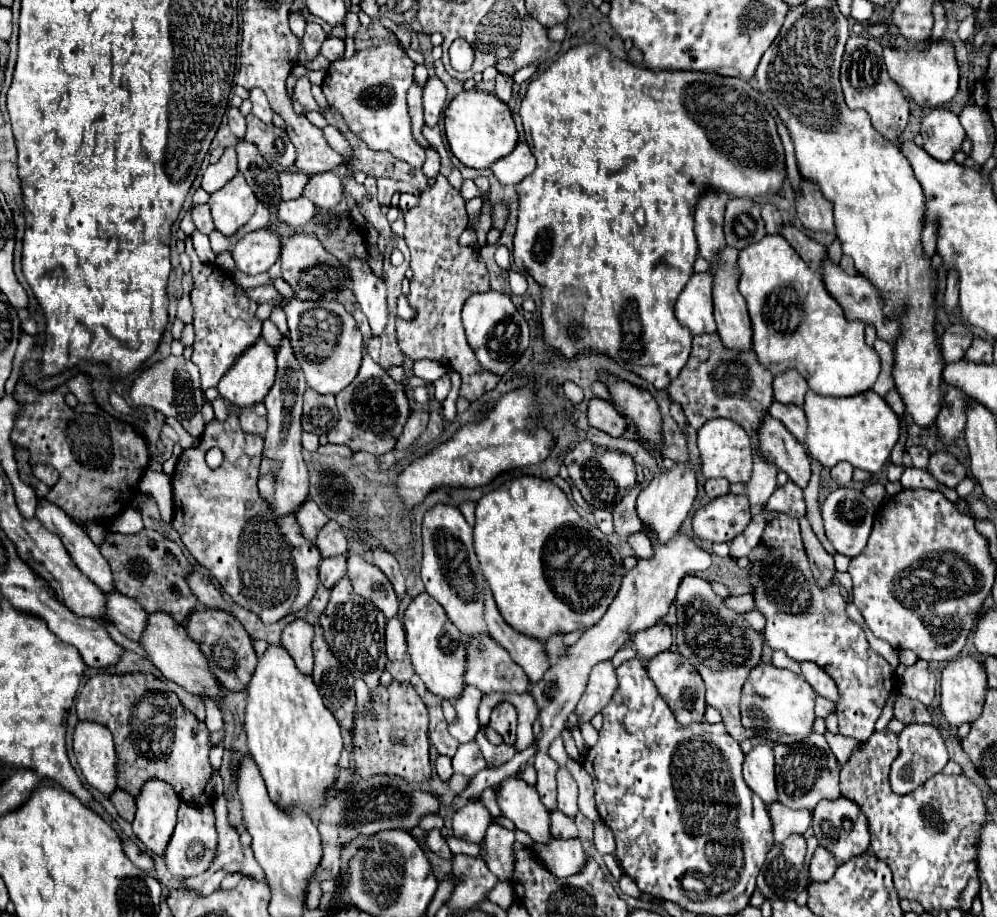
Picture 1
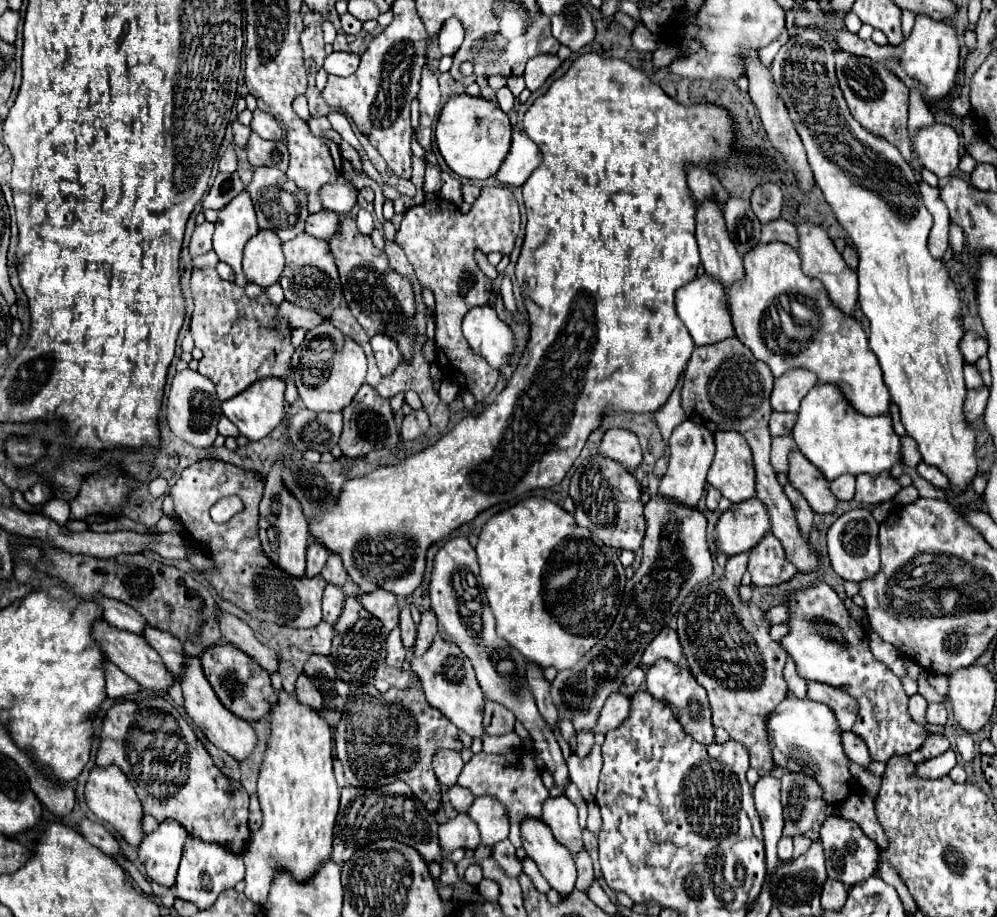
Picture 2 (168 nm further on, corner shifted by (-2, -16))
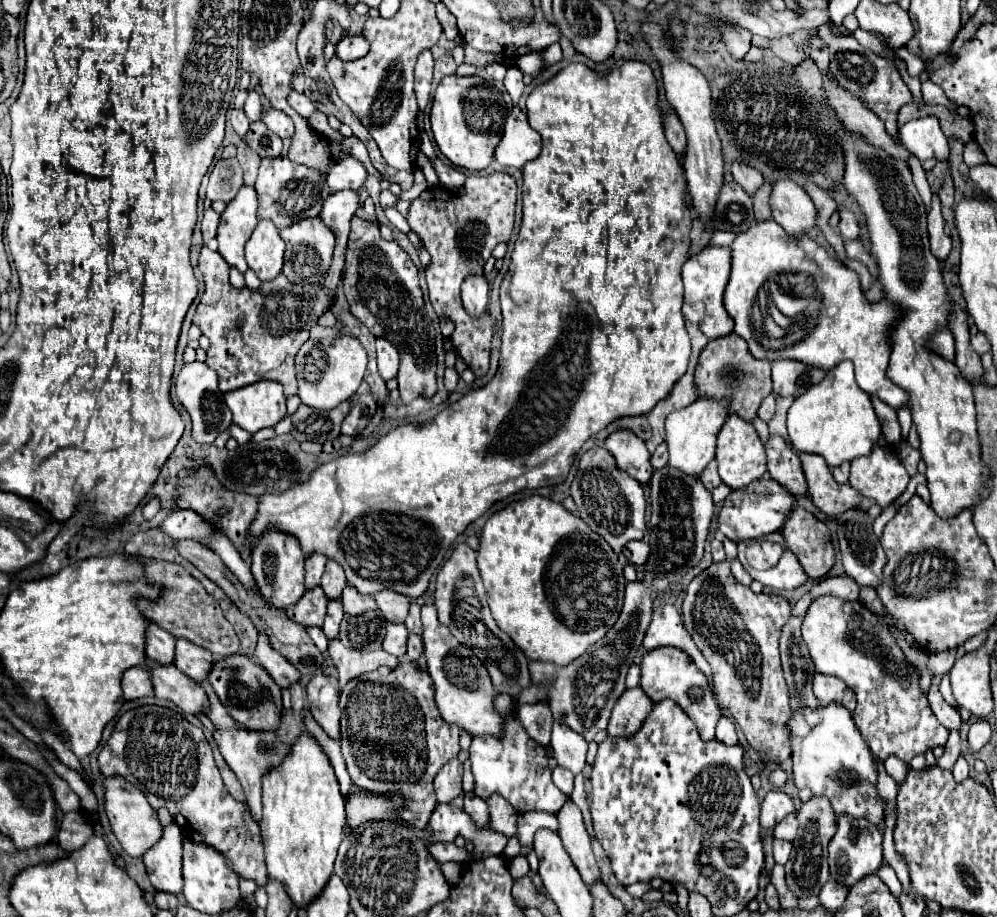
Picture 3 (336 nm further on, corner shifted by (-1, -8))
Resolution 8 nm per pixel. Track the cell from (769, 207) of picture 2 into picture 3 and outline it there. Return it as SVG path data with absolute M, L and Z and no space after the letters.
M732 162L732 176L748 194L752 194L754 190L758 190L764 184L762 174L742 162Z

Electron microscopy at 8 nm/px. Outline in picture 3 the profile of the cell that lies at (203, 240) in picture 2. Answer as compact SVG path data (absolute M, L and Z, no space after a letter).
M208 208L208 210L204 212L204 218L202 218L202 236L204 236L206 242L216 236L218 222L220 222L220 214L216 214L212 208Z

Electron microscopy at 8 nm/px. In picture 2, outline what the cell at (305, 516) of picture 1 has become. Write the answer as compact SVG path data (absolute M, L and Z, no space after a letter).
M313 538L306 551L305 576L315 576L315 574L319 574L321 568L323 568L323 564L327 562L327 556L329 556L327 548L325 548L319 540Z

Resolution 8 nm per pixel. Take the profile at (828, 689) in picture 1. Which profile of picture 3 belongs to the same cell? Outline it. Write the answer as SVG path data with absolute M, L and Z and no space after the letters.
M816 674L814 676L814 694L816 694L816 698L822 706L836 702L836 704L846 706L850 712L854 712L854 706L856 706L854 692L852 692L852 698L850 698L850 688L842 680L838 680L836 676Z

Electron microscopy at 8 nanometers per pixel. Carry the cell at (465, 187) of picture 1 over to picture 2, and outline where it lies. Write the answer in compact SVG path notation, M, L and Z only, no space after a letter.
M443 172L443 174L441 174L441 180L443 180L443 186L441 186L439 198L449 200L449 202L453 202L455 206L461 206L461 204L463 204L461 180L459 180L459 178L455 178L451 172Z

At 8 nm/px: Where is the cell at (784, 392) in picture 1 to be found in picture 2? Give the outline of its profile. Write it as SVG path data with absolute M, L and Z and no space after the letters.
M791 368L781 378L775 380L773 394L771 394L771 406L777 412L799 412L801 400L807 396L807 392L817 384L815 374L805 368Z

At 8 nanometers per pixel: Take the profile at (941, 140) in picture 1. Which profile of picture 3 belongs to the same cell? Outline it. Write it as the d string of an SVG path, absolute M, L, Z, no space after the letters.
M922 116L922 118L906 122L904 126L900 126L898 136L900 136L902 144L918 160L936 158L936 160L944 162L950 156L948 138L940 130L936 116Z

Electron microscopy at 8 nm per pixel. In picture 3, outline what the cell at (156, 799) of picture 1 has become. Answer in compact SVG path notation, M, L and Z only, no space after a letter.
M176 824L164 826L162 840L144 854L148 878L156 892L182 892L182 844L180 828Z

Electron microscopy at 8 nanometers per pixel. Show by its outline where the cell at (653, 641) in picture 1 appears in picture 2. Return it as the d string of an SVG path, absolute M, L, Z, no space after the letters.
M663 628L663 632L659 632L655 636L655 640L645 648L643 666L649 668L659 658L665 658L665 660L671 660L671 662L679 662L679 658L681 658L677 632L673 628Z

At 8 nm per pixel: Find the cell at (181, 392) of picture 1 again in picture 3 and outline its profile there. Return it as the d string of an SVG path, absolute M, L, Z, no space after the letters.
M202 362L184 364L176 382L176 396L192 416L192 436L196 442L212 444L220 432L230 428L232 412L226 406L222 392L218 388L218 374L208 364L202 364Z

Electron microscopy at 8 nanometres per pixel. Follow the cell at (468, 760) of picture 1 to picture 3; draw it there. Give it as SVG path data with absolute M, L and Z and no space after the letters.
M510 712L504 730L506 730L504 740L494 740L490 736L472 740L470 762L472 762L472 774L476 778L474 794L484 800L488 800L492 794L498 794L504 800L508 800L518 814L532 810L558 812L568 800L568 796L560 792L550 778L546 748L526 734L516 712Z

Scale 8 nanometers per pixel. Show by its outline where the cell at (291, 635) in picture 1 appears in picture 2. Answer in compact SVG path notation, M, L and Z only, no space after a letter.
M301 672L299 678L297 678L295 696L297 696L297 700L299 700L301 704L307 704L307 706L311 706L311 708L315 708L315 710L319 710L321 706L325 706L321 692L315 688L315 684L311 682L311 678L309 678L305 672Z

